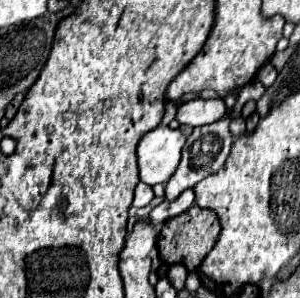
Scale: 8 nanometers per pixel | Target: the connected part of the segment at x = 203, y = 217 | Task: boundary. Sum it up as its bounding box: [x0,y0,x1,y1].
[157,204,221,272]

